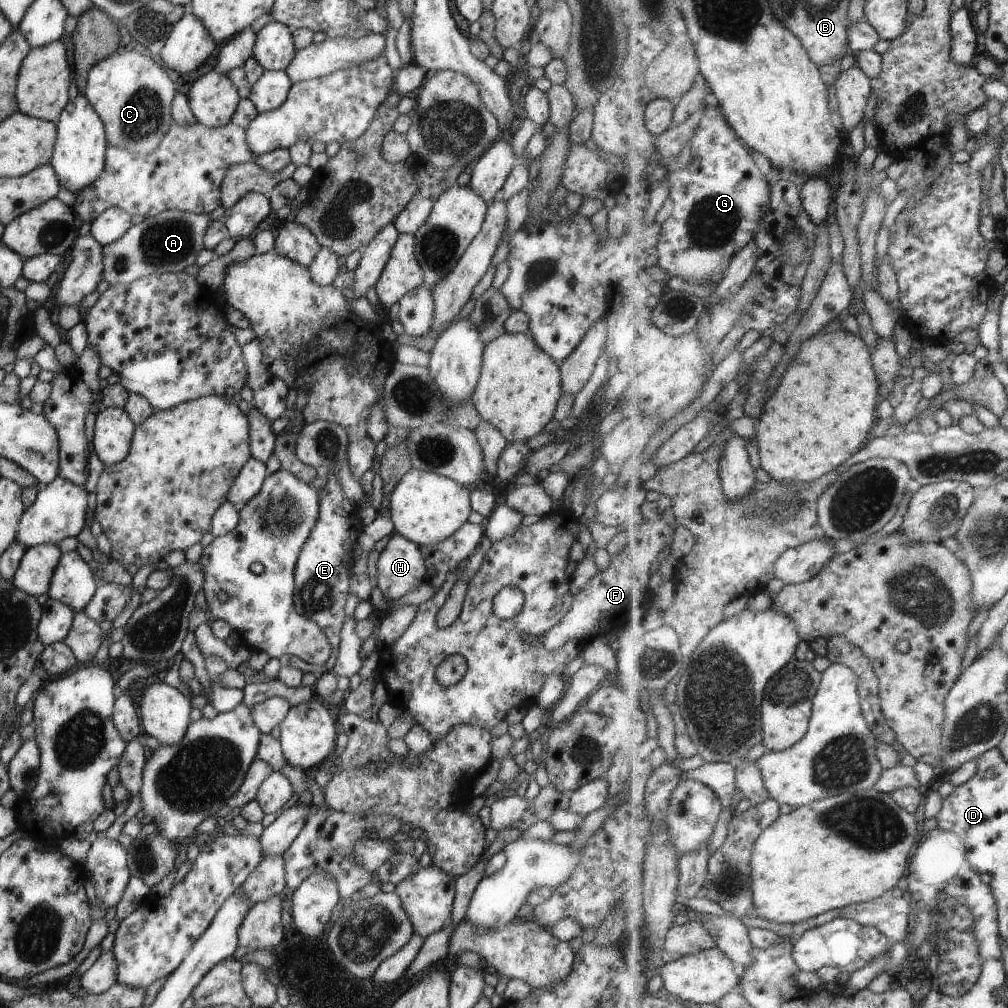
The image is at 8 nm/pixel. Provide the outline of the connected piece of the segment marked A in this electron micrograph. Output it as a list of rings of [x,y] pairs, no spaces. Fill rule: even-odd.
[[[166,209],[156,216],[145,217],[132,225],[118,240],[102,246],[101,280],[109,285],[129,284],[151,274],[182,272],[194,264],[195,256],[203,249],[203,232],[210,222],[207,214],[194,214]]]

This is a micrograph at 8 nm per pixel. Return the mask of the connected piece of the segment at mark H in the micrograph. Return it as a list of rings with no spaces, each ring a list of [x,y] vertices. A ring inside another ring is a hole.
[[[398,533],[389,535],[385,548],[377,558],[377,588],[387,602],[395,602],[423,582],[423,556],[415,543]]]

